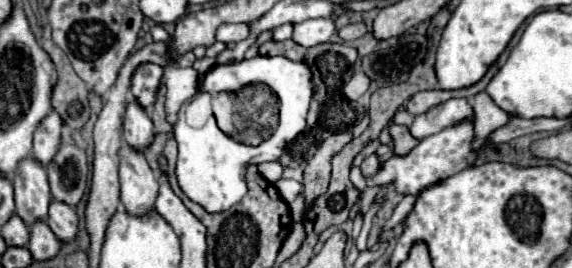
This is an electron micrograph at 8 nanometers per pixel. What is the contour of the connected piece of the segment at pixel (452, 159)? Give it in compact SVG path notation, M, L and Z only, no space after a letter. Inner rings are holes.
M461 123L449 129L443 129L441 133L435 133L431 137L425 137L407 157L391 157L377 175L367 177L369 187L379 187L387 185L389 181L397 187L399 193L403 195L417 195L421 189L443 181L461 169L473 165L477 159L477 153L471 151L471 141L473 141L473 123Z

